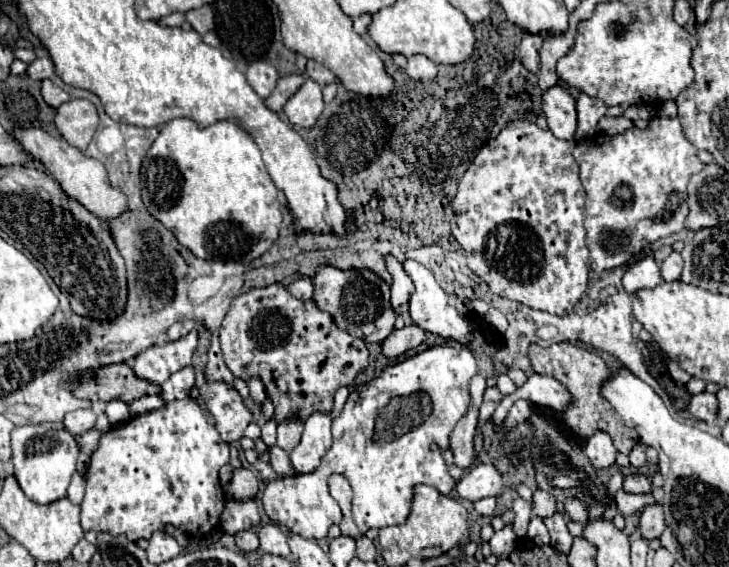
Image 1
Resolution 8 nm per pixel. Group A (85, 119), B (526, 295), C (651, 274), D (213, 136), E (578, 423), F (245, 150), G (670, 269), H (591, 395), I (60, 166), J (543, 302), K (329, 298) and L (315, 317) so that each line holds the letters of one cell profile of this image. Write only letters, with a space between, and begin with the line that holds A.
A
B J
C
D F
E H
G
I
K
L

